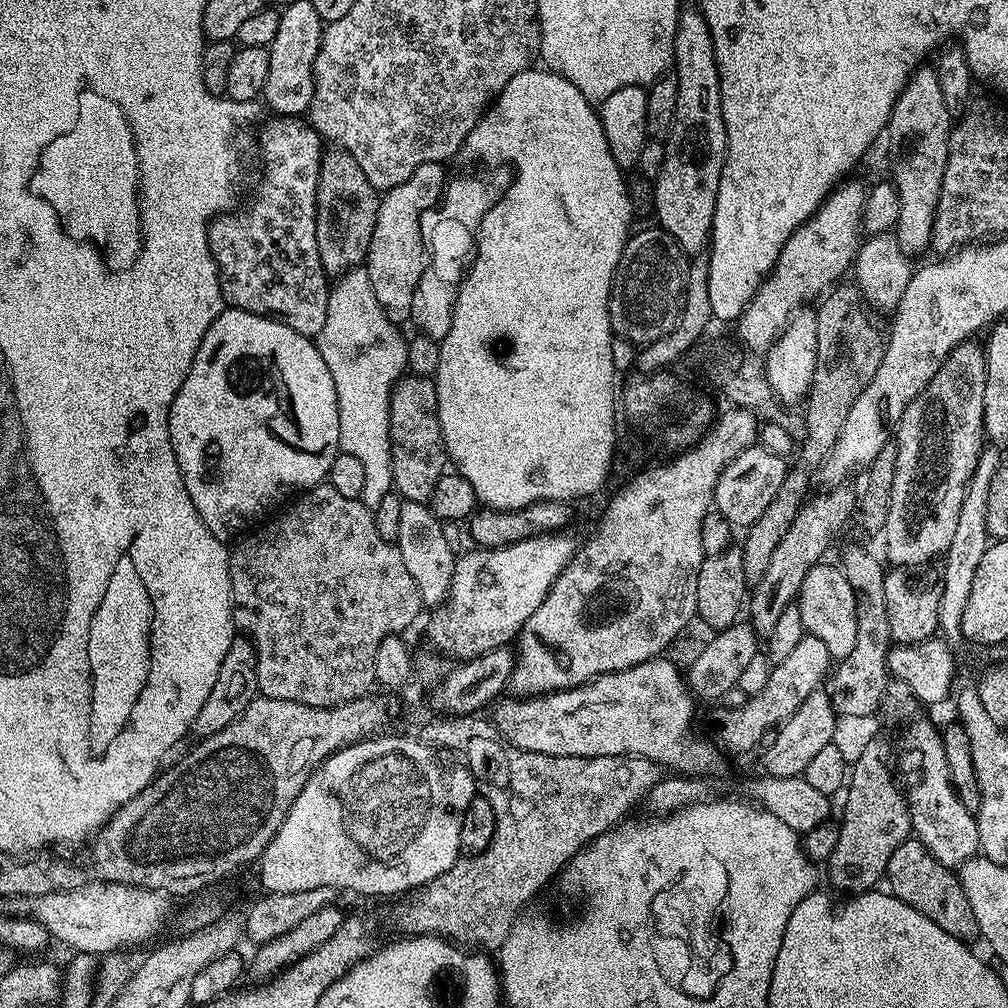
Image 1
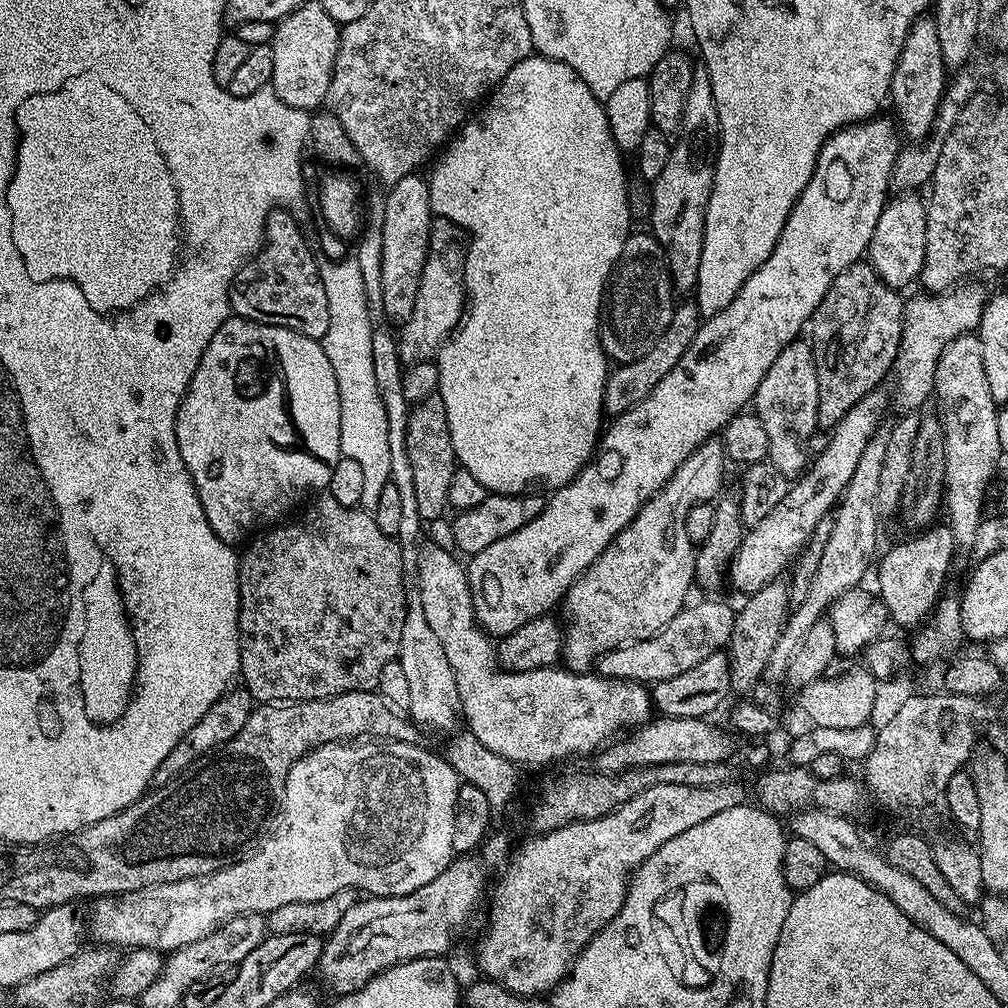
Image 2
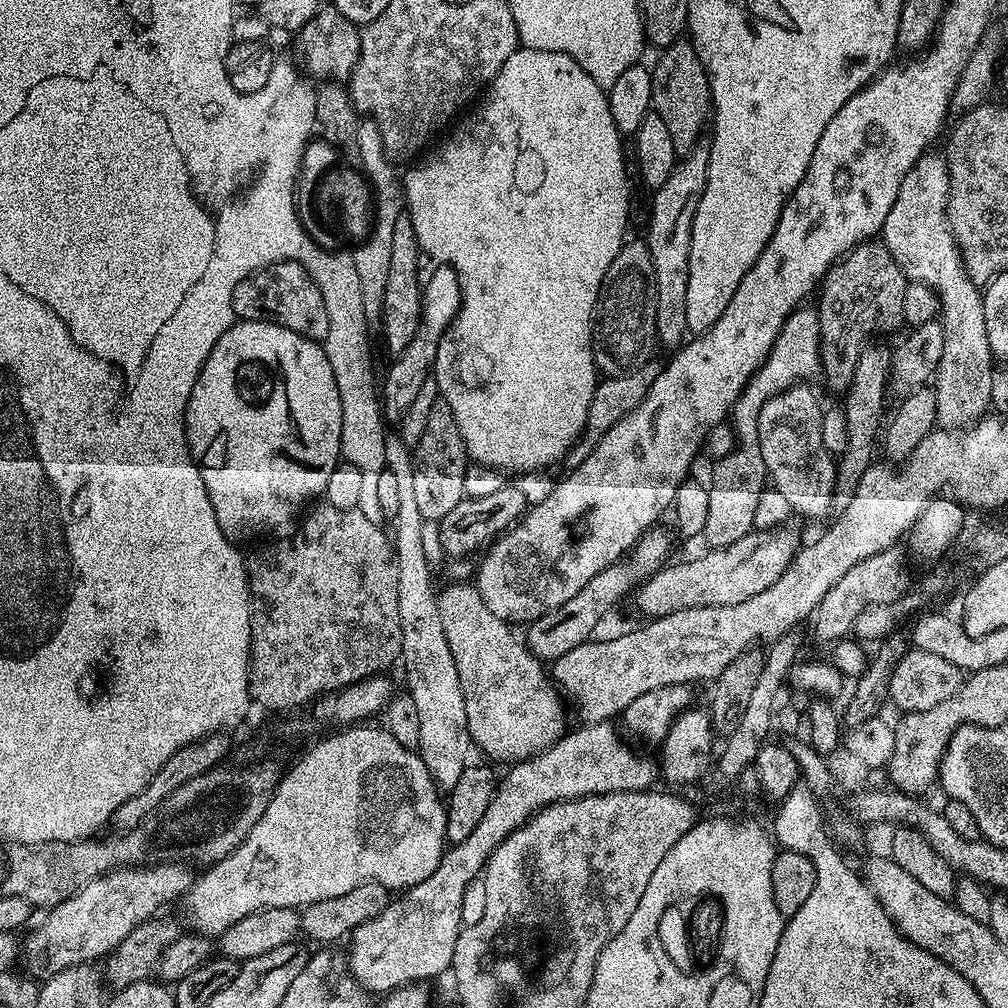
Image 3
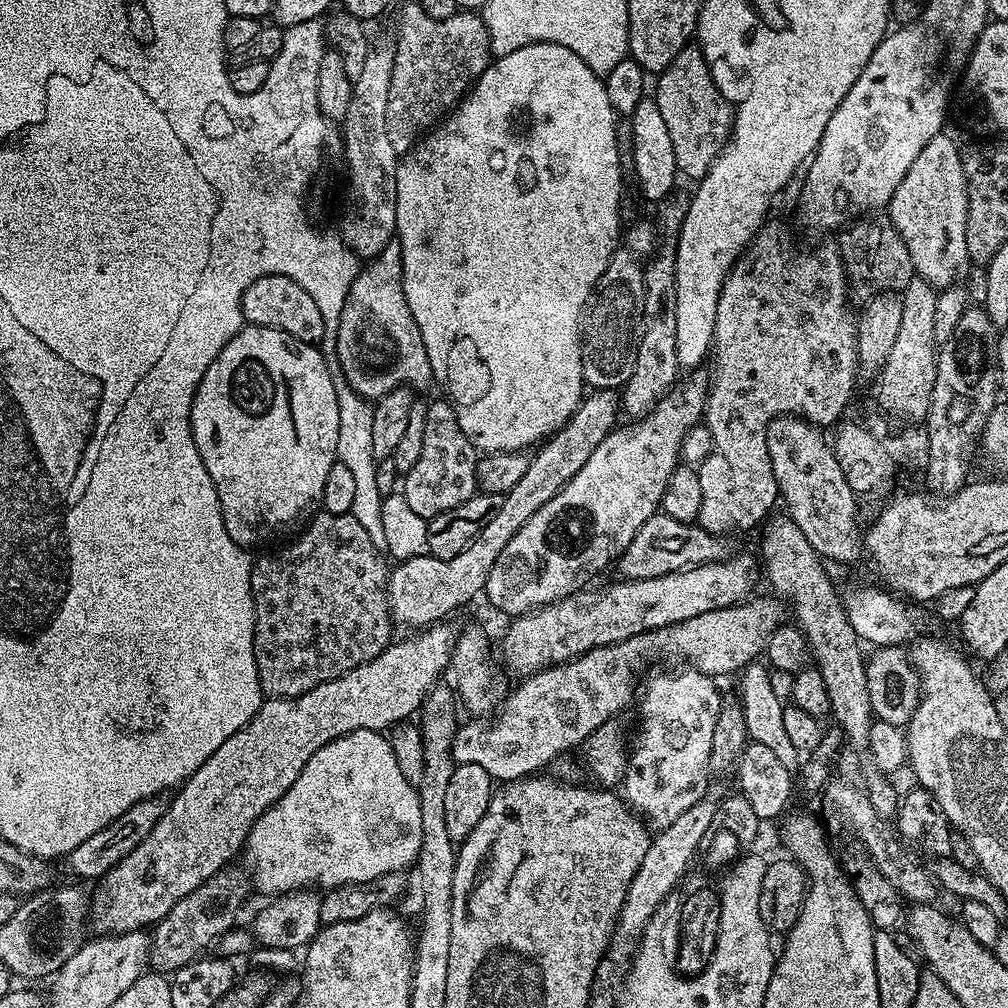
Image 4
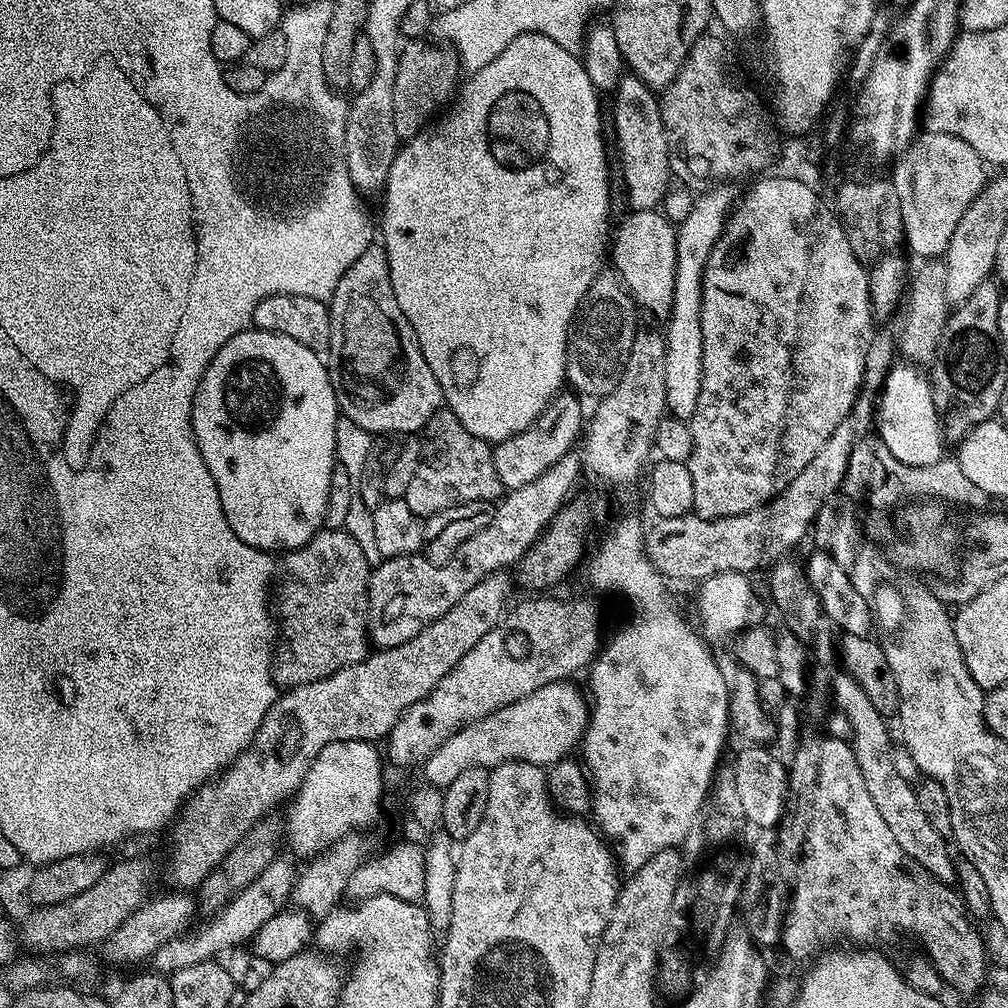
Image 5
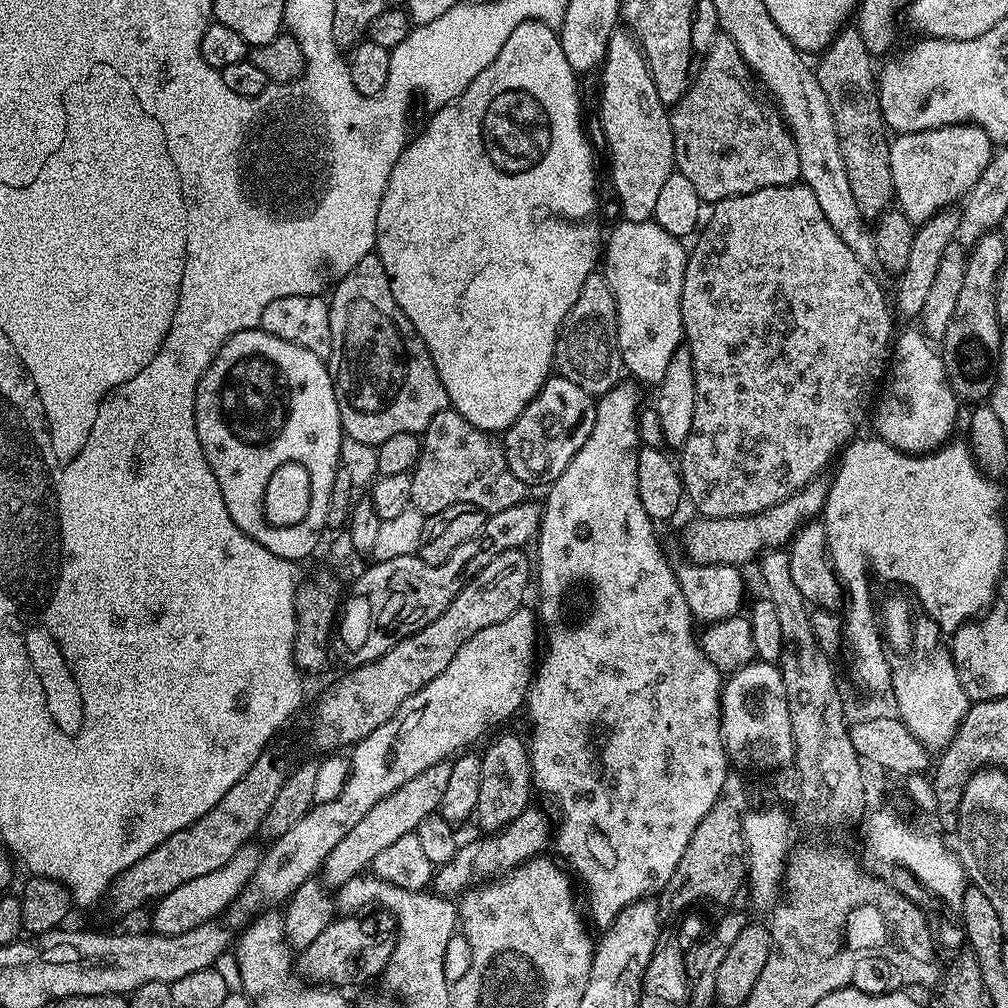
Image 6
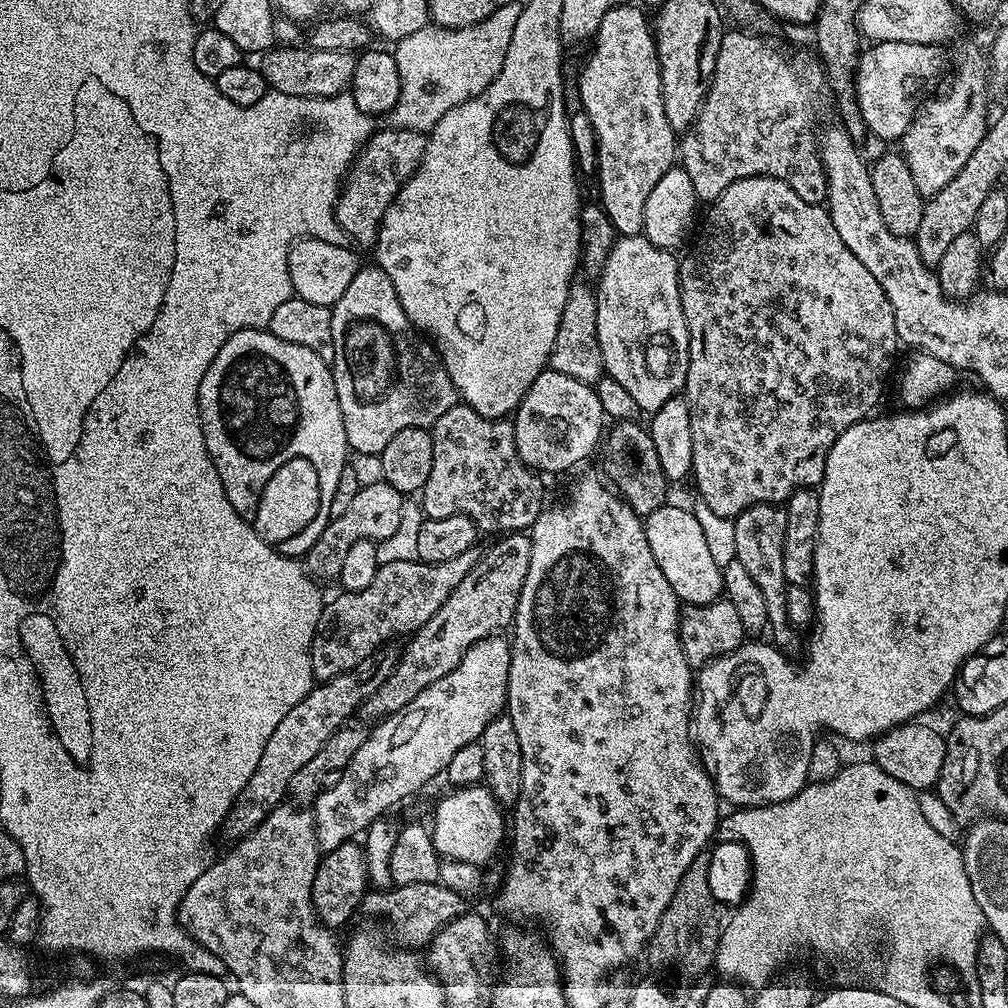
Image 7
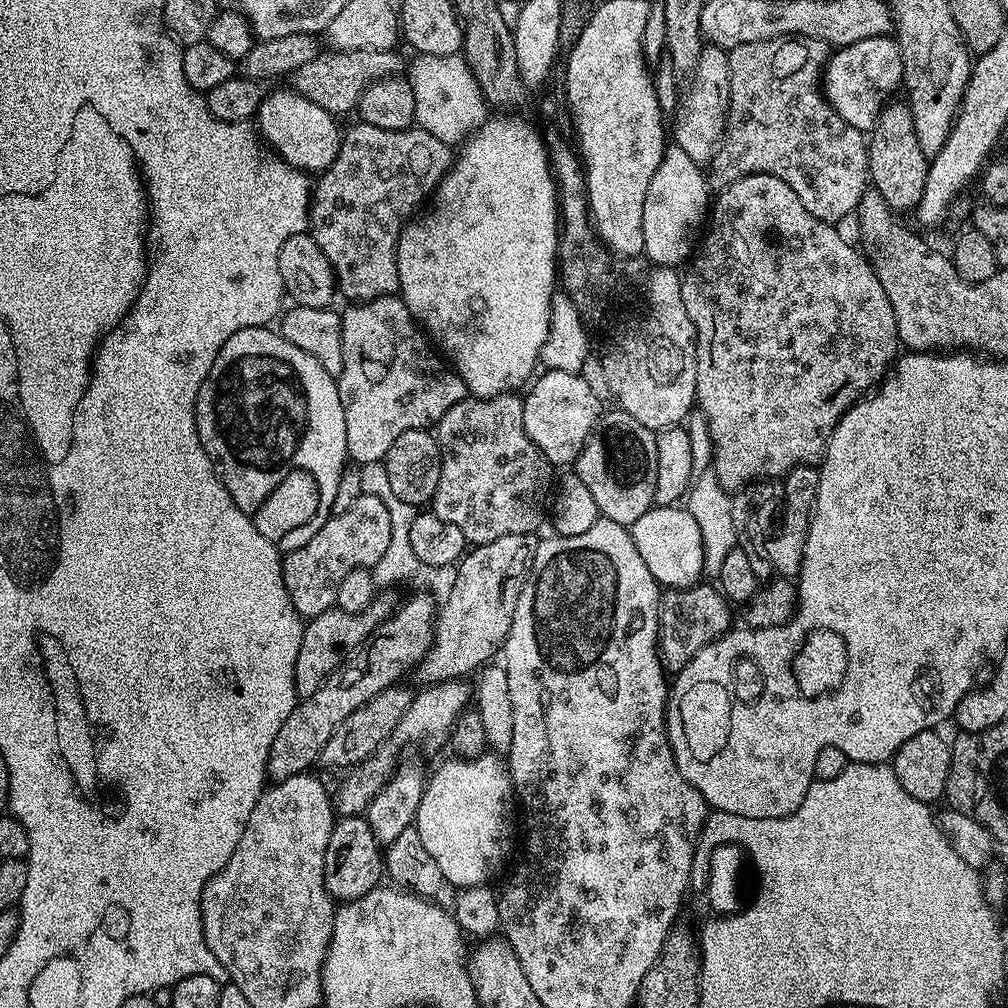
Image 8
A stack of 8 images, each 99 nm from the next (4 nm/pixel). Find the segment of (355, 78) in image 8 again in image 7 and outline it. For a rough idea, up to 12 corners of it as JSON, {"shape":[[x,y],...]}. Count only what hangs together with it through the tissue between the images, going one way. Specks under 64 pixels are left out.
{"shape":[[276,46],[258,67],[271,91],[341,95],[355,55]]}

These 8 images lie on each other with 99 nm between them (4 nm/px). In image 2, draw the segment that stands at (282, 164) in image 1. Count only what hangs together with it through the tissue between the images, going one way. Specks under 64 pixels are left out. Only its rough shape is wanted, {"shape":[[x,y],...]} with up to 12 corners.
{"shape":[[274,210],[232,280],[243,320],[323,341],[330,306],[299,222]]}

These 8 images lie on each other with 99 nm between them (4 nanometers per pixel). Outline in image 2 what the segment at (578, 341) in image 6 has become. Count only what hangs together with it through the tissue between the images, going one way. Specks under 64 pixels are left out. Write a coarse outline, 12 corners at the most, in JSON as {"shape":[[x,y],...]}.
{"shape":[[629,234],[604,289],[600,344],[629,364],[670,326],[672,275]]}

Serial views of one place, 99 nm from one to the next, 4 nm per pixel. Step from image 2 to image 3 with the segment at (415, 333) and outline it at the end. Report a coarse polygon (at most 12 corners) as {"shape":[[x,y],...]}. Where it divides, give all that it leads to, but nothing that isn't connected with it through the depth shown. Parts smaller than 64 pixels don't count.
{"shape":[[445,264],[422,286],[415,338],[380,384],[392,424],[408,412],[436,362],[437,342],[461,306]]}

